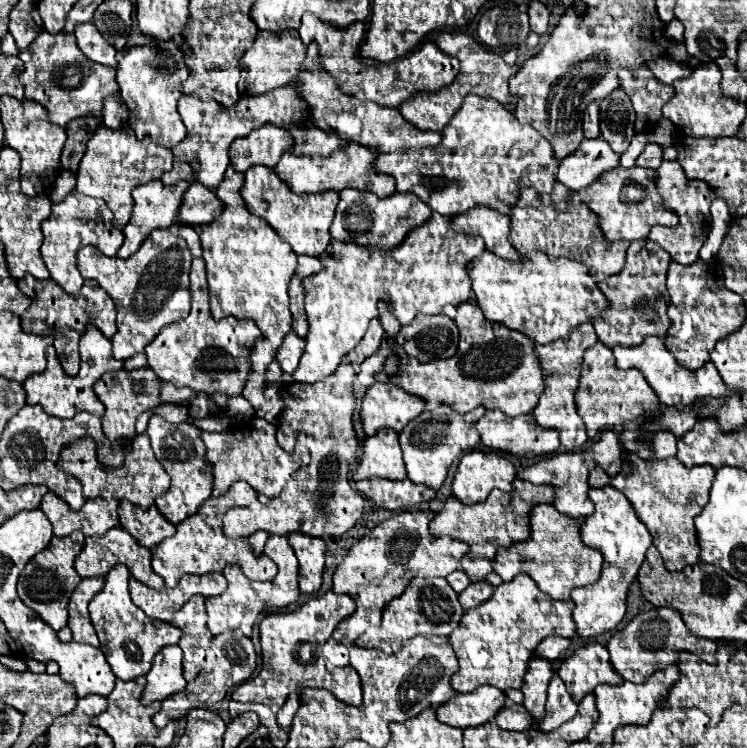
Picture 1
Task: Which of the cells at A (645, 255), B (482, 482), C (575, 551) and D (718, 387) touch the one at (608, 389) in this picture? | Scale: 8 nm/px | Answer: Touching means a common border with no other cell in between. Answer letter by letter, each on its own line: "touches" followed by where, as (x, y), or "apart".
A: touches (604, 344)
B: apart
C: apart
D: touches (638, 371)

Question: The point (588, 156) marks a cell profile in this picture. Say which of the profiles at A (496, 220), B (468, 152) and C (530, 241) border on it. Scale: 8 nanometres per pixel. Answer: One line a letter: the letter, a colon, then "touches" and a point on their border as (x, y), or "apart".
A: apart
B: touches (557, 170)
C: touches (565, 185)

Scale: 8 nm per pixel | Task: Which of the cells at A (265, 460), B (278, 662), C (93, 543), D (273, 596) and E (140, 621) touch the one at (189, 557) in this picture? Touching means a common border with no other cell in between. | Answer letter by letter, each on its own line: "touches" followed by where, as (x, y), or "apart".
A: touches (231, 487)
B: apart
C: touches (154, 571)
D: touches (253, 579)
E: apart

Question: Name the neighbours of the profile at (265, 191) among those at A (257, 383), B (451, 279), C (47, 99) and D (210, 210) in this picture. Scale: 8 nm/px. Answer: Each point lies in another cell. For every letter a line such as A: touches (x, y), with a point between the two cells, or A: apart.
A: touches (263, 219)
B: touches (326, 248)
C: apart
D: apart

